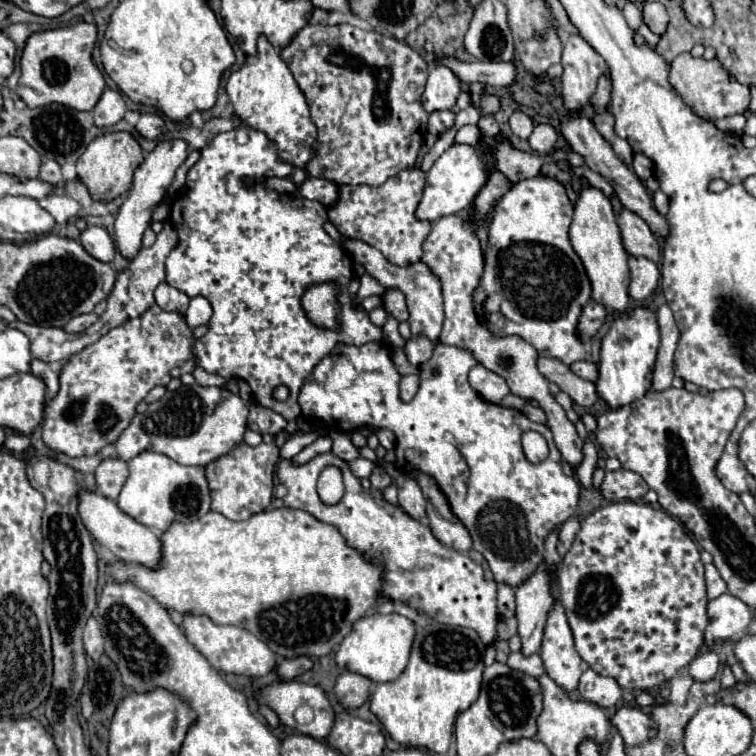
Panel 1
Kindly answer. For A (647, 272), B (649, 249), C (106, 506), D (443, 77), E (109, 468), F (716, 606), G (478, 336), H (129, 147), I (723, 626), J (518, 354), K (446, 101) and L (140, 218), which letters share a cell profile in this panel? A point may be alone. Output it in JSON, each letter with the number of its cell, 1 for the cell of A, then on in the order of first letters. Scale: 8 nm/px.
{"A":1,"B":2,"C":3,"D":4,"E":5,"F":6,"G":7,"H":8,"I":6,"J":7,"K":4,"L":9}

